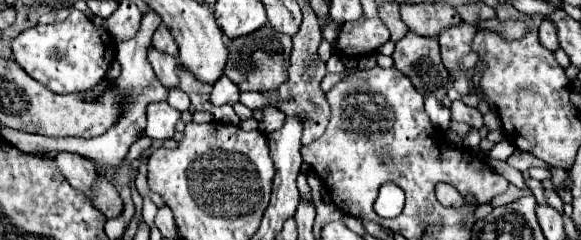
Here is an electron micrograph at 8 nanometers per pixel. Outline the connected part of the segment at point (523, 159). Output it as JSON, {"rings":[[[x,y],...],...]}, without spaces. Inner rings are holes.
{"rings":[[[515,152],[513,156],[509,156],[507,162],[509,162],[511,166],[515,166],[517,170],[527,170],[527,168],[531,168],[531,166],[543,166],[543,168],[547,168],[547,164],[545,164],[543,160],[535,158],[533,154],[525,154],[525,152]]]}

